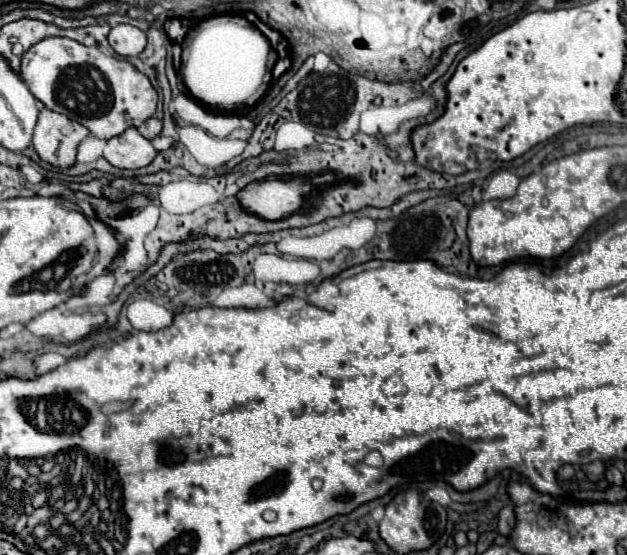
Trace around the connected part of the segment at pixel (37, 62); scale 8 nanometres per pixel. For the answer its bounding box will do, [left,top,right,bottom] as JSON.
[21,38,159,140]

